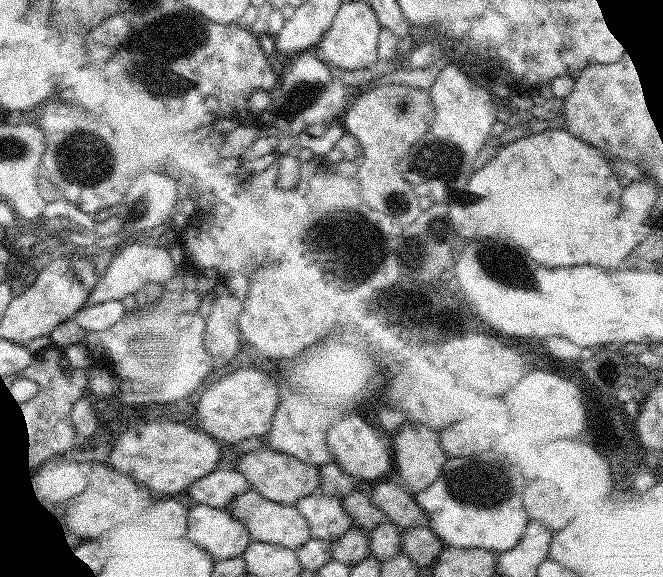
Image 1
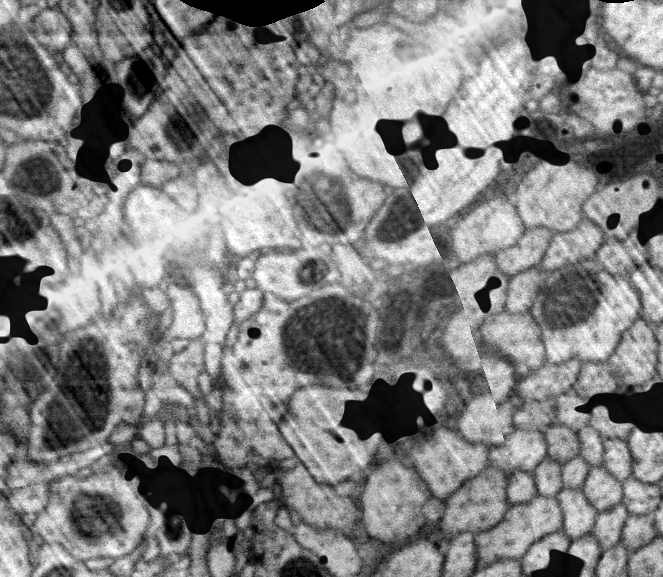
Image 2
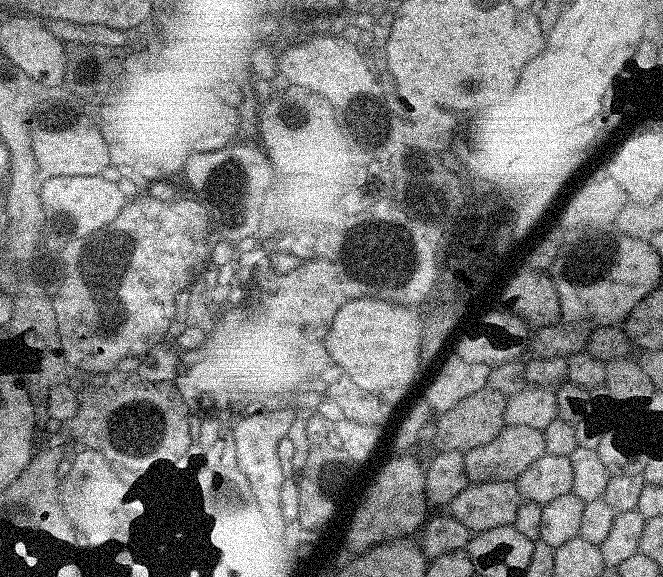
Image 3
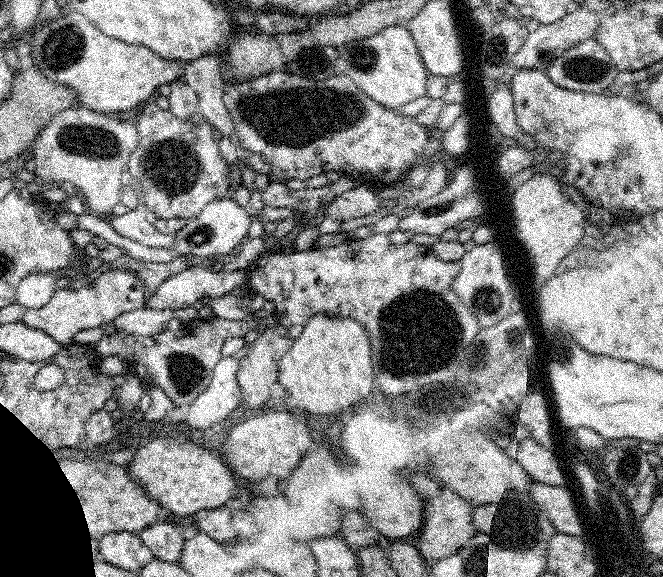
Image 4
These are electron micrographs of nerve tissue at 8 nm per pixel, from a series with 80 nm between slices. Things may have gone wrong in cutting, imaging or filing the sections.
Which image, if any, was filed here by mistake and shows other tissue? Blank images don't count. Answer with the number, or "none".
none

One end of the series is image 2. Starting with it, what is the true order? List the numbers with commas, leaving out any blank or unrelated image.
2, 4, 1, 3

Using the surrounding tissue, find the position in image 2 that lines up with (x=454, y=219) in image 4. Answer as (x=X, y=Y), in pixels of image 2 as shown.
(x=225, y=292)

